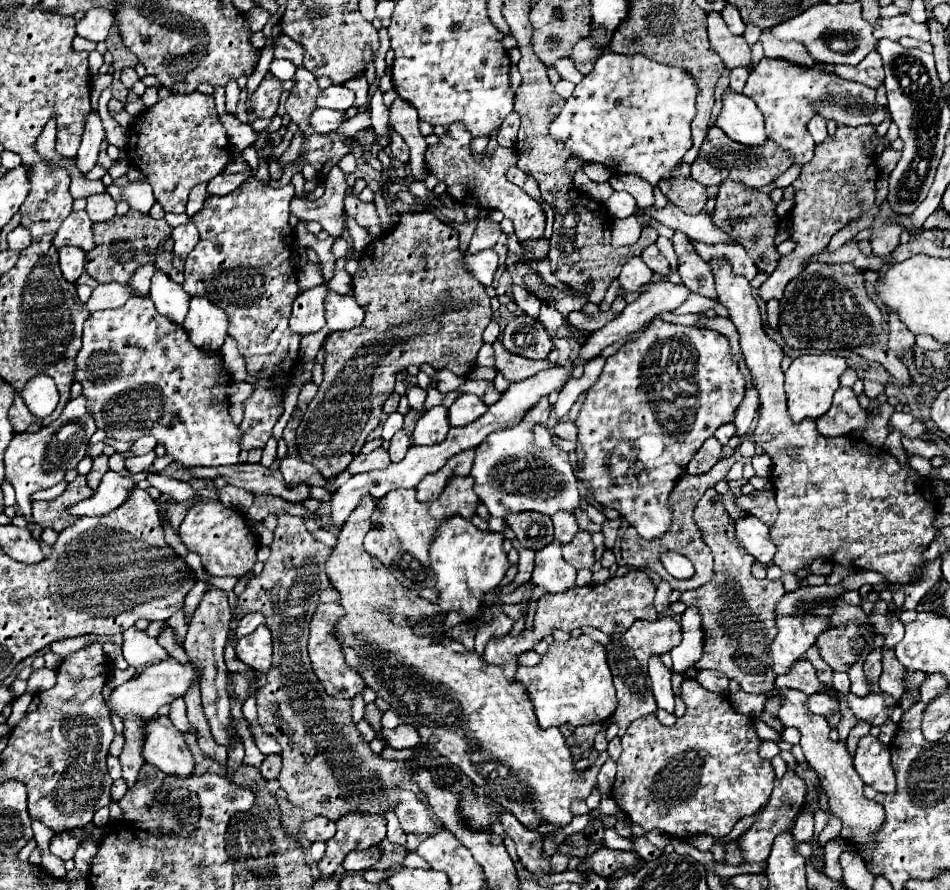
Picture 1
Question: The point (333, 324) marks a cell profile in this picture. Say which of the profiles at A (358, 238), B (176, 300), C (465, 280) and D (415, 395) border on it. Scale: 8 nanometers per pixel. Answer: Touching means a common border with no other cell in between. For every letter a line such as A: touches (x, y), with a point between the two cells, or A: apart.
A: apart
B: apart
C: touches (356, 326)
D: apart

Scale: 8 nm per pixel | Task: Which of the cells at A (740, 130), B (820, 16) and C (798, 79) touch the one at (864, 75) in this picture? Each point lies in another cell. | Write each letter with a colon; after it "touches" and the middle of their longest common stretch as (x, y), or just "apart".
A: apart
B: touches (850, 64)
C: touches (854, 80)

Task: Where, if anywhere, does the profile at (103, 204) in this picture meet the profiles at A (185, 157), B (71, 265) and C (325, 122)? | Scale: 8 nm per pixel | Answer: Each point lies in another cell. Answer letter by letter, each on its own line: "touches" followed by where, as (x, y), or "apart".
A: apart
B: apart
C: apart

